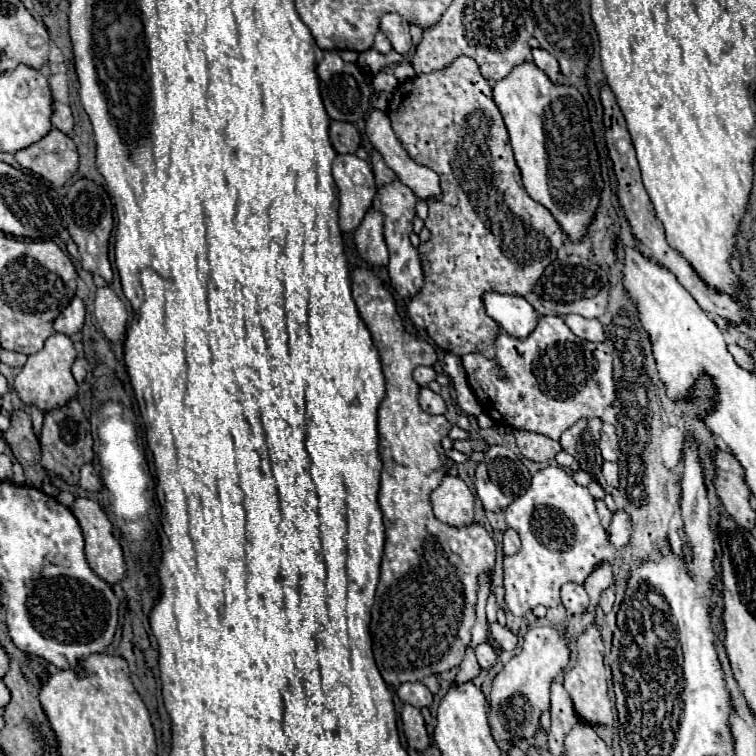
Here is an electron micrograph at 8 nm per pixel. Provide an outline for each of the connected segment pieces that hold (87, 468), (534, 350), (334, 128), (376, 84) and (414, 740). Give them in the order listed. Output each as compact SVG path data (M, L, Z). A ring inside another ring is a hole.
M85 464L85 466L81 468L79 486L85 488L85 490L89 490L89 492L101 490L101 478L99 478L99 472L93 468L93 464Z
M541 316L537 328L525 340L499 334L495 360L473 352L463 358L463 366L483 412L497 424L525 428L553 440L559 440L579 418L603 416L605 408L615 400L613 356L609 346L573 336L561 316ZM497 366L505 368L507 380L499 376Z
M331 122L329 136L331 136L333 148L339 154L355 154L355 150L359 148L359 142L361 142L361 136L357 130L357 146L355 146L355 126L349 122Z
M377 72L375 76L373 76L373 88L377 90L377 92L381 92L381 90L395 90L395 86L397 86L397 78L391 74L391 72Z
M405 704L403 712L401 712L401 720L403 720L403 732L405 732L409 748L427 750L429 748L429 734L427 734L425 720L423 720L419 708Z

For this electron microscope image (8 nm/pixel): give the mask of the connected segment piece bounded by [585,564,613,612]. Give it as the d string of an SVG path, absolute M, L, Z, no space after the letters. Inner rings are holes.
M601 564L599 568L595 568L595 572L593 572L593 574L587 578L587 582L585 582L585 590L587 590L589 598L591 598L591 606L588 606L587 611L595 611L601 592L607 590L607 588L611 588L611 586L613 586L611 566L609 566L609 564Z

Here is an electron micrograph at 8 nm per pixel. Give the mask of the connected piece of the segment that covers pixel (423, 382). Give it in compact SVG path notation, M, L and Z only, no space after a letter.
M419 366L419 368L413 372L413 378L417 380L419 386L427 386L431 380L435 380L435 370L429 368L429 366Z

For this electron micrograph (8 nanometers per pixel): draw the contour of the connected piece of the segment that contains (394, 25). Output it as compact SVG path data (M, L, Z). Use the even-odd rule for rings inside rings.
M385 14L381 18L381 32L389 38L391 46L399 54L411 52L411 36L409 36L409 22L399 14Z

